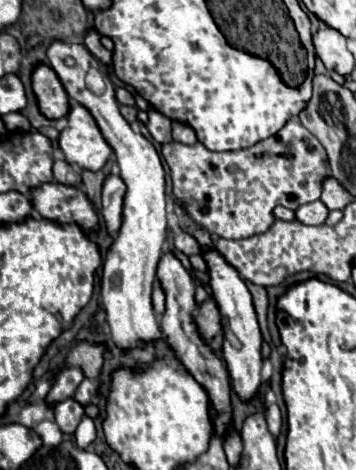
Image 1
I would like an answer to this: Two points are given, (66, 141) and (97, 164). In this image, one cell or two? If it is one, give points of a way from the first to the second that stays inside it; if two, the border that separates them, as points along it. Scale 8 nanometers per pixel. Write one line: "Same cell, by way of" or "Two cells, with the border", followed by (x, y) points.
Same cell, by way of (68, 149), (92, 164)

